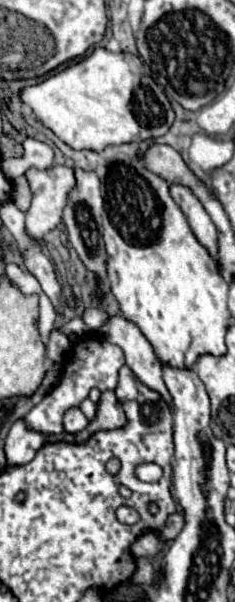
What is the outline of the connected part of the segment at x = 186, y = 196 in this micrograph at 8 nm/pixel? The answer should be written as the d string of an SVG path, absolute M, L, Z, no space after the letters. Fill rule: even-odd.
M171 184L171 196L179 204L183 214L187 216L187 222L189 222L193 234L197 236L197 240L207 248L207 252L211 256L215 256L215 250L219 250L217 230L215 230L215 224L211 222L209 214L203 210L201 202L193 196L193 192L189 188L177 186L177 184Z

